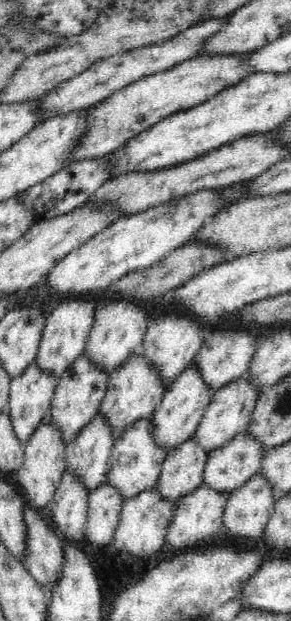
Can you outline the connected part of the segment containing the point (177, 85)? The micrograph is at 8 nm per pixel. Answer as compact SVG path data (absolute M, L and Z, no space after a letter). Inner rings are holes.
M249 54L196 55L171 69L152 73L115 91L98 104L88 108L86 128L80 137L80 142L66 159L65 165L83 159L106 157L163 118L195 107L223 91L227 86L239 83L247 74L251 74L250 69L246 67L246 57Z

